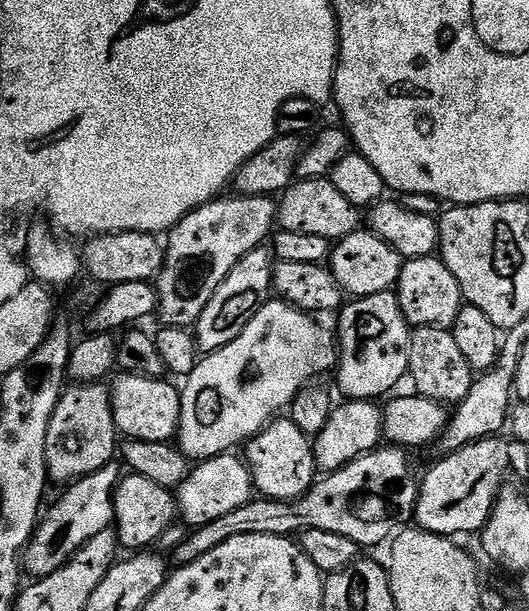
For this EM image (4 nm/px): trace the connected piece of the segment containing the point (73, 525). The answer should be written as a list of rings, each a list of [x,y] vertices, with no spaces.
[[[112,462],[101,466],[93,474],[76,480],[66,489],[67,492],[55,505],[46,509],[41,523],[27,545],[21,564],[32,572],[32,577],[42,578],[53,574],[61,566],[65,566],[75,553],[80,552],[89,542],[89,538],[97,538],[101,530],[112,527],[115,522],[115,489],[121,479],[120,465]]]

